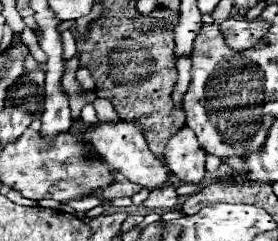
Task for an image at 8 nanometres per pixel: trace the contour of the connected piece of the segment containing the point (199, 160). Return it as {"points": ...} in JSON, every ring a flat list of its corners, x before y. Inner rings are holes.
{"points":[[183,125,169,139,163,159,171,173,183,183,199,183,205,177,205,151,201,151,193,129]]}

